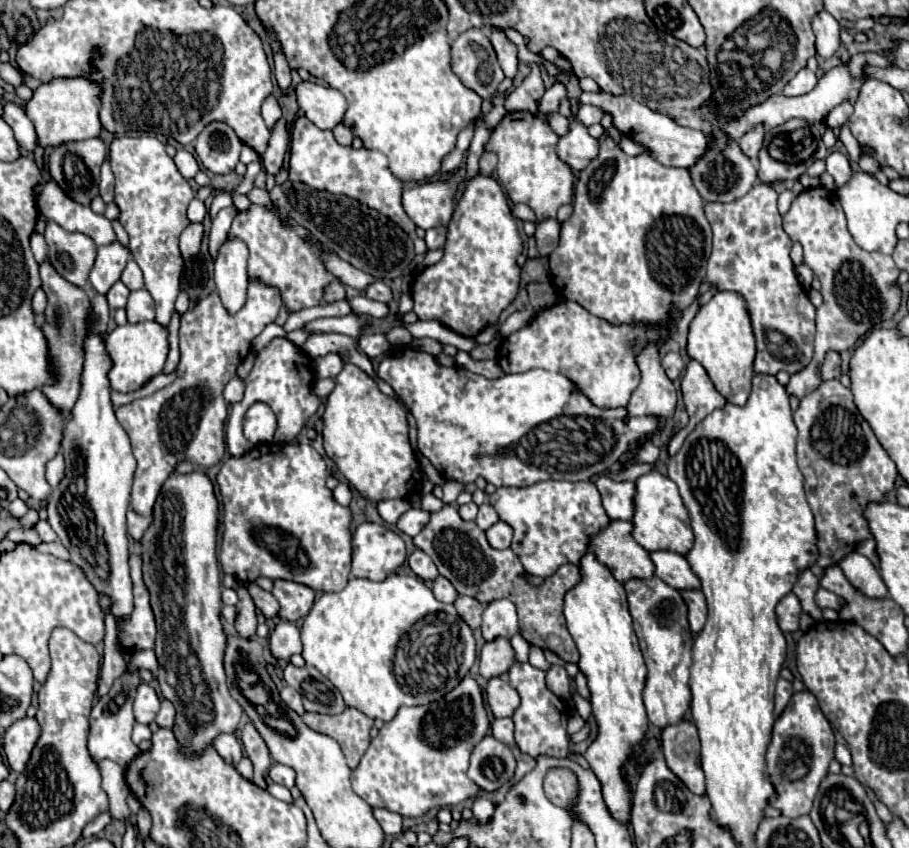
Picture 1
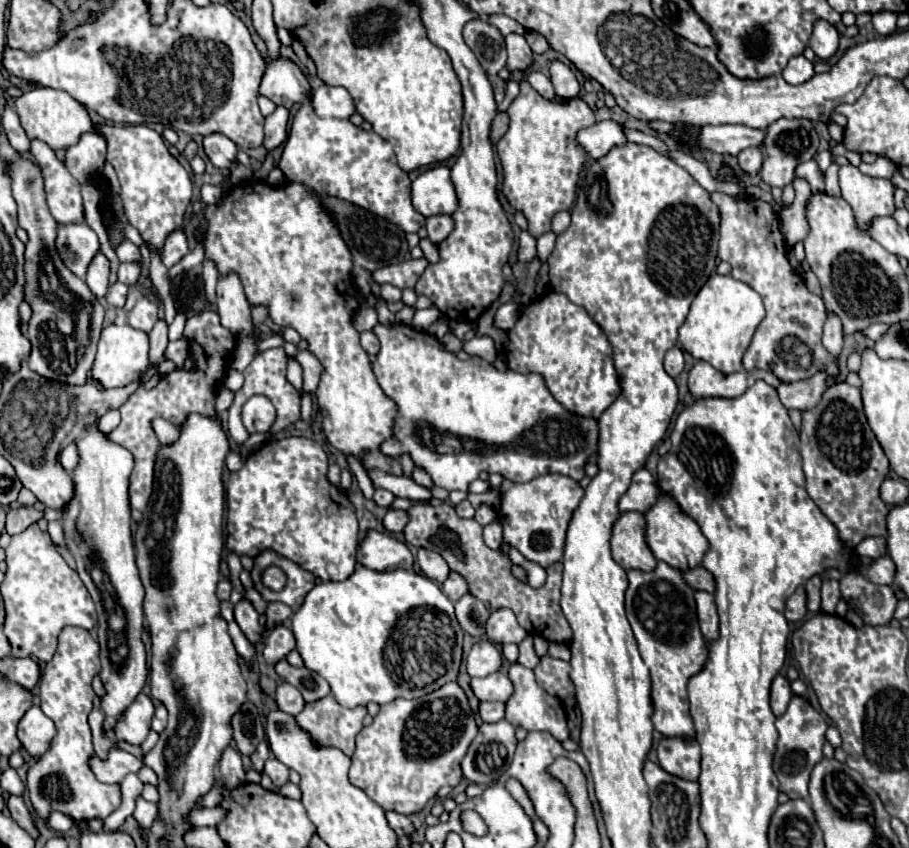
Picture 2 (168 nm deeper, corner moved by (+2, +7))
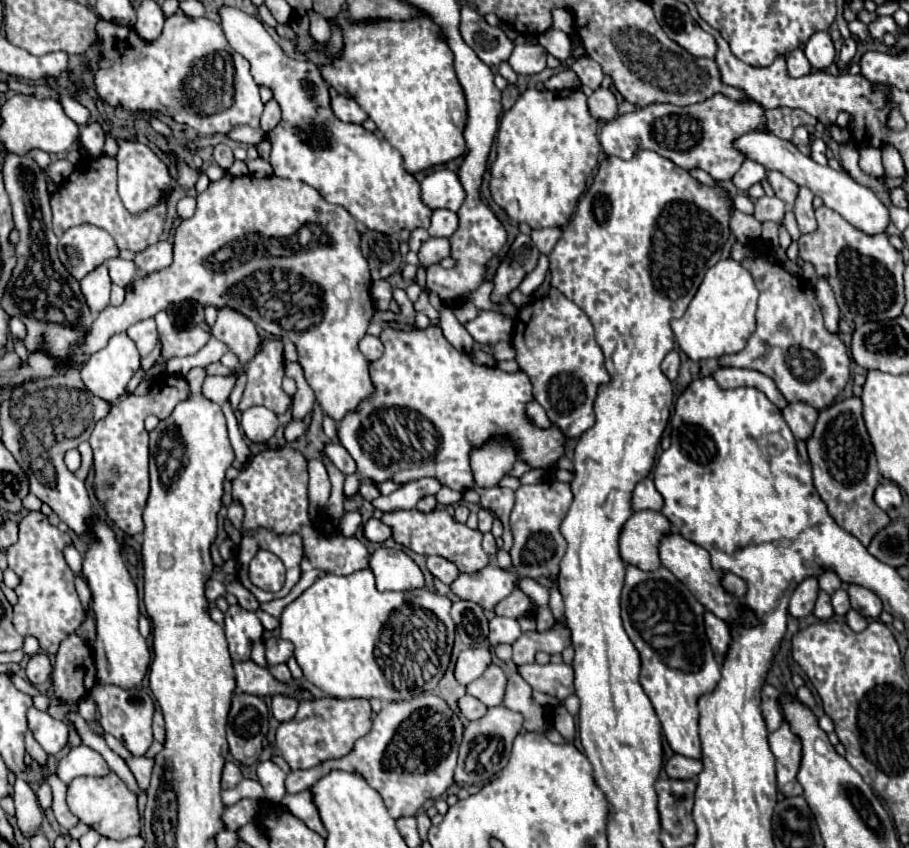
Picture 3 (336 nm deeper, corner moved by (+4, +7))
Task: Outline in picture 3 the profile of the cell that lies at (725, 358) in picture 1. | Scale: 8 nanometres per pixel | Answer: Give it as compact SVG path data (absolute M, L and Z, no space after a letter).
M733 258L719 260L711 266L691 300L687 312L671 320L671 328L677 344L691 360L719 358L723 354L735 354L745 348L751 332L755 330L755 310L757 310L757 288L749 270Z

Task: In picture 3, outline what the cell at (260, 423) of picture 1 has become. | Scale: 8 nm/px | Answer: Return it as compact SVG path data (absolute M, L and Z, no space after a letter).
M253 406L243 412L241 428L251 442L267 442L279 428L277 414L265 406Z

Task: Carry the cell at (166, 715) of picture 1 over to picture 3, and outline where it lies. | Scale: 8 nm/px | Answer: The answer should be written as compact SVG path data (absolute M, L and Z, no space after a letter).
M159 708L155 710L155 716L153 716L153 736L161 744L165 742L165 724L163 724L163 716L161 716Z

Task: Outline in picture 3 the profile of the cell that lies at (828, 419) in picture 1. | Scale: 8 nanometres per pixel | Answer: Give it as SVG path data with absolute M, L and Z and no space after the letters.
M853 396L819 412L813 436L807 440L807 450L811 458L815 488L821 500L827 504L829 514L863 546L869 546L871 538L891 520L873 502L873 490L879 484L879 470L867 428L863 424L861 400Z

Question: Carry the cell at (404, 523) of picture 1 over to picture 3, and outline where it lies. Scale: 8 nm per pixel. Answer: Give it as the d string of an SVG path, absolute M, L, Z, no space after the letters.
M369 518L365 524L363 524L363 536L373 542L373 544L381 544L385 542L387 538L391 538L391 530L389 526L385 526L381 520L375 520L375 518Z

